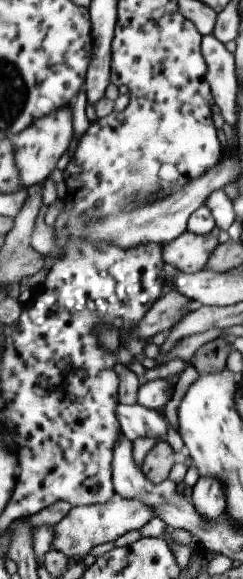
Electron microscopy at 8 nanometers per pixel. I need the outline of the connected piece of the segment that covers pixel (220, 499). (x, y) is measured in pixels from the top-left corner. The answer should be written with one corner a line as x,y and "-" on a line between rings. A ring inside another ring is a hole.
199,476
190,490
190,503
203,520
216,521
225,516
225,490
217,478

